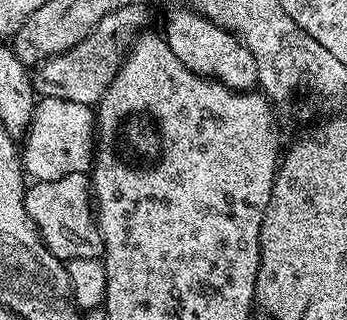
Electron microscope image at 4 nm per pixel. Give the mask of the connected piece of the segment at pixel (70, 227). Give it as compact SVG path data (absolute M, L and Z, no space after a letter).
M72 173L63 175L63 179L30 184L25 190L25 206L41 242L62 263L102 256L101 233L97 230L95 205L91 200L91 181L86 174Z

